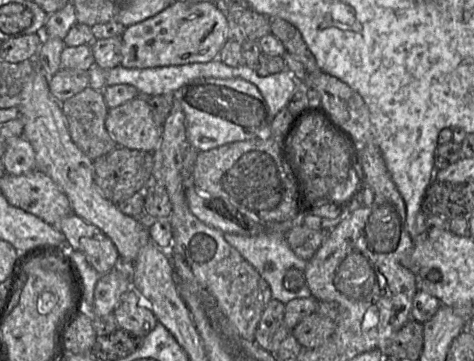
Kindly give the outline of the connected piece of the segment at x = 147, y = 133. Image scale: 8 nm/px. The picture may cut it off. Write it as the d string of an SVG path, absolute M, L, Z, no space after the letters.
M138 97L109 109L105 127L118 147L131 150L153 152L162 135L148 102Z

